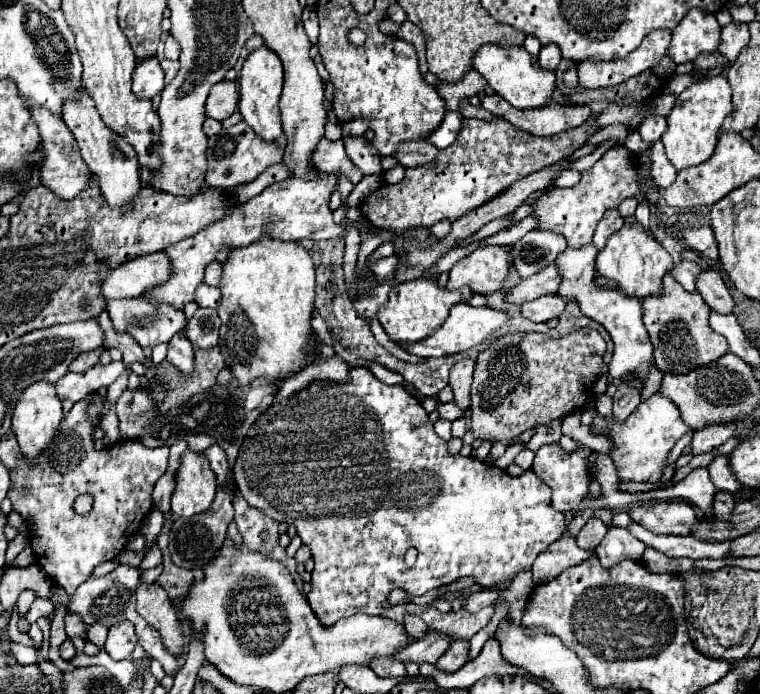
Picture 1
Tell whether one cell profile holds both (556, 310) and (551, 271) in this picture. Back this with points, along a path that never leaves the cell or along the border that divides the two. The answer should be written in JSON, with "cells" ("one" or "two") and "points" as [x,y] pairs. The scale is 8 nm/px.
{"cells":"two","points":[[521,305],[525,302],[530,302],[536,300],[537,298],[540,298],[541,296],[545,296],[545,294],[557,293]]}

